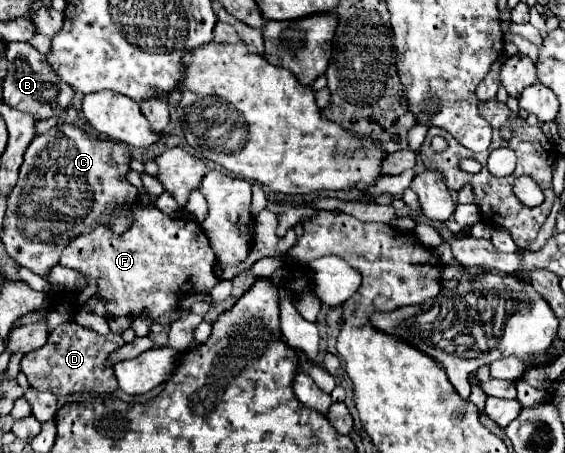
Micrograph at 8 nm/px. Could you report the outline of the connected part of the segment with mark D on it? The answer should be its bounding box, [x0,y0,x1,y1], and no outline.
[20,323,124,395]

